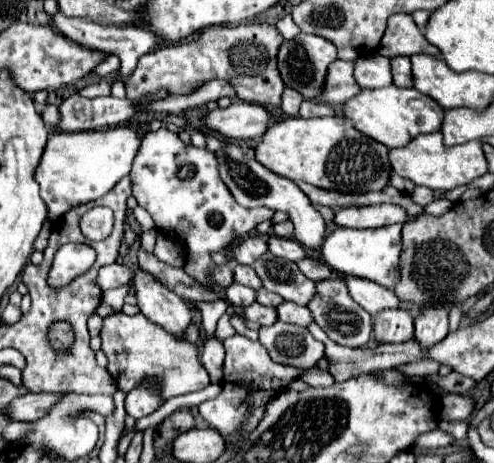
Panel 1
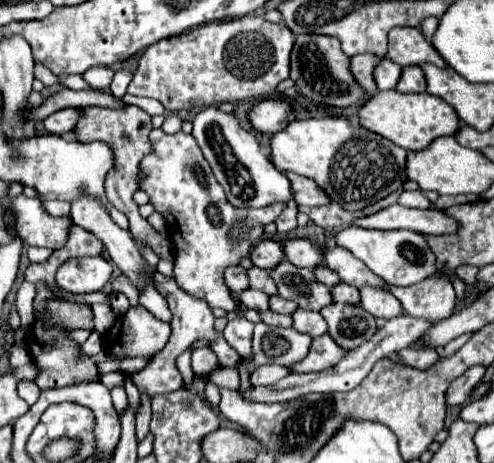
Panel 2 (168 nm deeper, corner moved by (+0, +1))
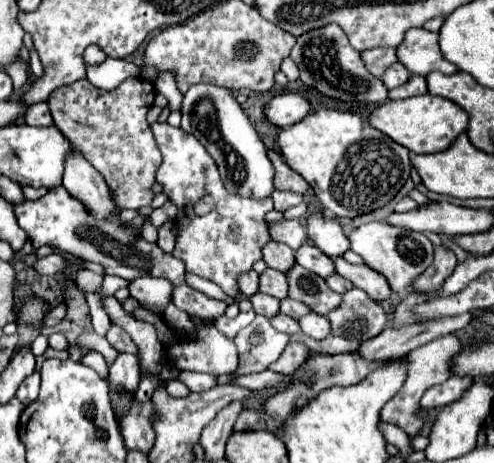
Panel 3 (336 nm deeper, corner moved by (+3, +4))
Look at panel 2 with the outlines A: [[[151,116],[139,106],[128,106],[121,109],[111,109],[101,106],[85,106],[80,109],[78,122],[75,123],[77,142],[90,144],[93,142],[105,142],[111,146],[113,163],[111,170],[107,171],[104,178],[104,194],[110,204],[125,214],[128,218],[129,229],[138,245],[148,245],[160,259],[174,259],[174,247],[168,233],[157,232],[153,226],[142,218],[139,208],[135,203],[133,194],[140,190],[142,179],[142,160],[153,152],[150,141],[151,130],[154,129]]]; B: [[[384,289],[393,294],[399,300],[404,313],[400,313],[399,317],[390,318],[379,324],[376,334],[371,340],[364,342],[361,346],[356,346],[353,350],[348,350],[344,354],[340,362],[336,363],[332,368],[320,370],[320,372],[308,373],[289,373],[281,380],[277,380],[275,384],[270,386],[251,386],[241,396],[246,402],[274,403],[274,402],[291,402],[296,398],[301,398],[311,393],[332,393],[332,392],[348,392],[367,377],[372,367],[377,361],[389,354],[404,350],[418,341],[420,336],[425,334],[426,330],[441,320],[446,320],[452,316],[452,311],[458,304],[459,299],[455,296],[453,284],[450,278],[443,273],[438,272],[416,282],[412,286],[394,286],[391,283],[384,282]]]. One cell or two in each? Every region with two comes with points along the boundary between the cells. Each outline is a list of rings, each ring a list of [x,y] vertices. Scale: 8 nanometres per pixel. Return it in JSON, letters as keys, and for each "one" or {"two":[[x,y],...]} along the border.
{"A":"one","B":{"two":[[404,313],[424,317],[432,324]]}}

